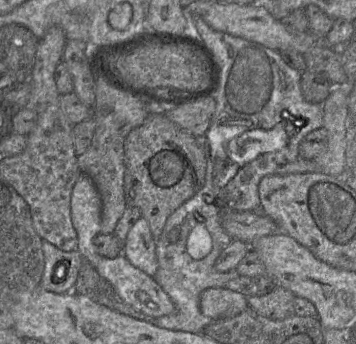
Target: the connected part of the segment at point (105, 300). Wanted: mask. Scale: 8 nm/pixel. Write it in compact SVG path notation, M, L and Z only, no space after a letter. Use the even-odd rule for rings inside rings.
M84 261L78 272L73 293L86 296L98 304L138 320L151 323L152 320L156 319L126 304L119 297L114 287L86 261Z

